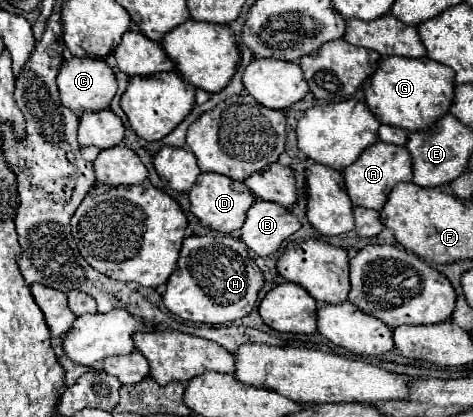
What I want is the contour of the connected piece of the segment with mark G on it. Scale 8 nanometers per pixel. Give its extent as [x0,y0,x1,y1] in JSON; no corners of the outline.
[362,56,454,132]

